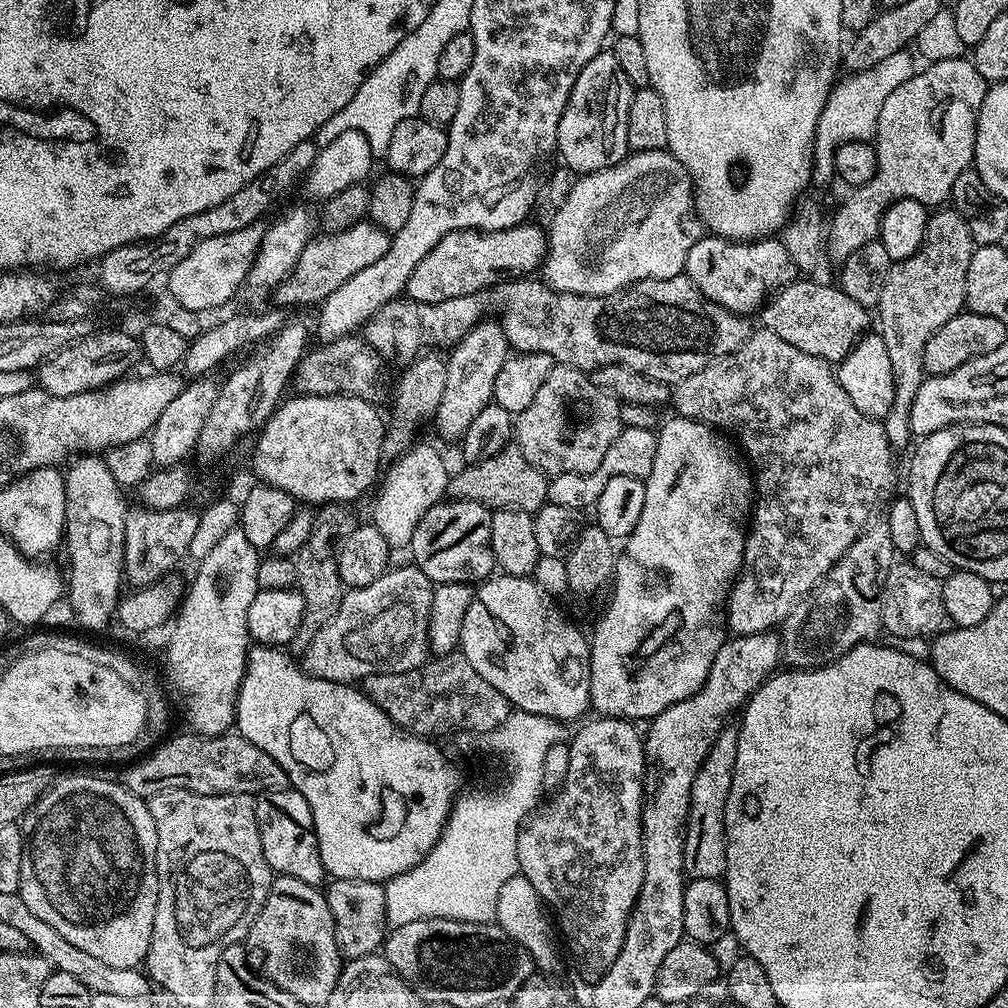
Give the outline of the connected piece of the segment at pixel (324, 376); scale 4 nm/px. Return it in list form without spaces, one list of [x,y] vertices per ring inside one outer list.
[[[359,335],[321,343],[305,351],[296,365],[294,388],[305,396],[357,396],[369,402],[379,401],[382,358]]]

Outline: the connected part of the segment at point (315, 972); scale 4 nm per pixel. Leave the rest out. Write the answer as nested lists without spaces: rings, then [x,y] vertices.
[[[277,875],[273,879],[266,902],[248,931],[246,948],[251,968],[257,969],[260,975],[274,982],[274,986],[286,990],[286,994],[298,998],[298,1002],[305,1006],[319,1006],[326,994],[334,990],[342,971],[342,957],[336,951],[334,918],[330,914],[327,895],[319,887],[298,882],[298,878]]]

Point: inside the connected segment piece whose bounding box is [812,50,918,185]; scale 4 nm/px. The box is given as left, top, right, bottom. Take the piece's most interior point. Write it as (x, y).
(851, 113)

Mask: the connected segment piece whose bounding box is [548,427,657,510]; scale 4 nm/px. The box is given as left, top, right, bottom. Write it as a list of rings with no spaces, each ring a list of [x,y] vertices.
[[[621,427],[618,438],[606,450],[598,470],[590,470],[590,474],[558,474],[551,477],[548,482],[548,503],[554,506],[566,506],[577,510],[591,509],[596,503],[598,494],[606,487],[610,478],[629,476],[645,481],[654,466],[654,450],[656,449],[657,433],[651,428],[625,428]]]

